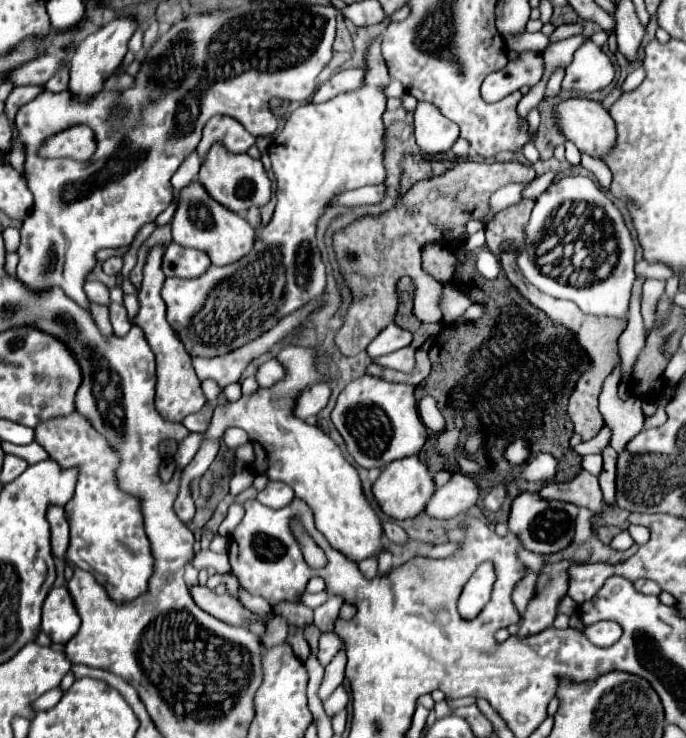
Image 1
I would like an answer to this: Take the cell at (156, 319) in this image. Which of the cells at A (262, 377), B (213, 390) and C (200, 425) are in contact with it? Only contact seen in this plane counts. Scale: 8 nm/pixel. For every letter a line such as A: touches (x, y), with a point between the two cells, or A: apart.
A: apart
B: touches (203, 391)
C: touches (194, 413)

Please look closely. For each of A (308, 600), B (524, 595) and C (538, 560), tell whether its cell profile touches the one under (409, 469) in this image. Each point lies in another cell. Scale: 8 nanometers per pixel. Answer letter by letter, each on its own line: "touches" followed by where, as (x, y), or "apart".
A: apart
B: apart
C: apart

